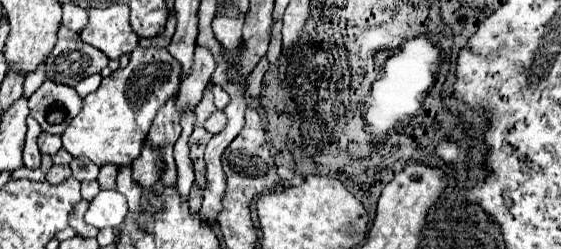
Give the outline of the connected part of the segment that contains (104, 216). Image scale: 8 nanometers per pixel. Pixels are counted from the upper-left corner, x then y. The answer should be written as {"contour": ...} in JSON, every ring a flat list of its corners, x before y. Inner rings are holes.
{"contour":[[99,191,91,201,85,221,97,229,103,227,121,227,127,215,127,203,119,191]]}

